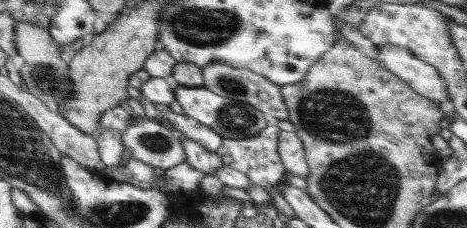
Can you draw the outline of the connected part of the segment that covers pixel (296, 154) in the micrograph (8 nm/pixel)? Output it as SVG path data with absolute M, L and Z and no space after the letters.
M294 132L279 133L278 153L286 171L303 179L309 176L309 165L302 140Z

